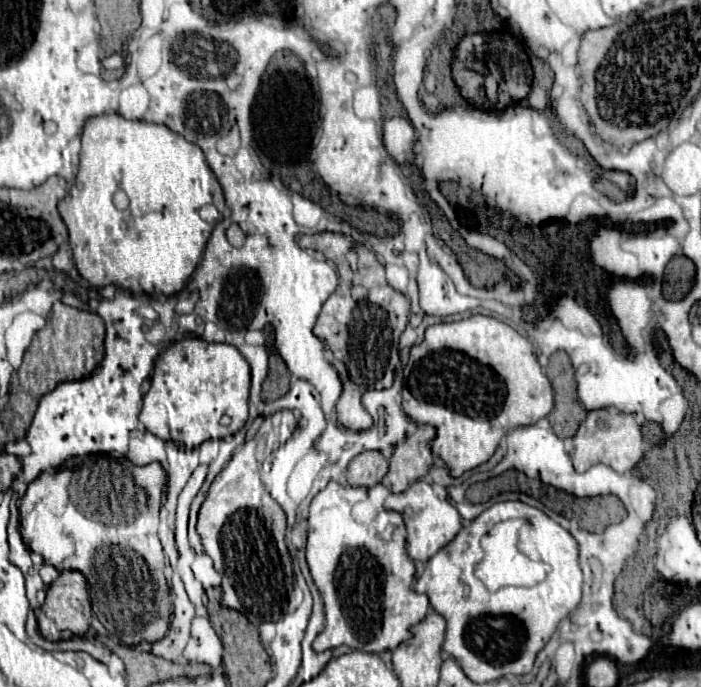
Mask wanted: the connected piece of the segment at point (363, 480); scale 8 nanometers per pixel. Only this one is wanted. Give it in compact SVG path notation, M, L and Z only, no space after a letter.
M364 451L348 465L348 483L354 487L374 487L388 471L388 459L380 451Z

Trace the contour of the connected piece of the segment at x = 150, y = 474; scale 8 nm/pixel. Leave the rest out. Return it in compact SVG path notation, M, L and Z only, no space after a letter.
M98 455L98 459L84 461L72 469L56 473L42 473L32 481L22 497L22 539L26 547L44 557L46 563L60 569L80 571L90 589L92 609L100 623L126 645L138 645L142 641L154 643L168 633L172 601L170 589L164 577L166 557L158 537L160 509L164 499L166 473L160 463L148 463L144 467L132 465L128 459L114 459L110 455Z

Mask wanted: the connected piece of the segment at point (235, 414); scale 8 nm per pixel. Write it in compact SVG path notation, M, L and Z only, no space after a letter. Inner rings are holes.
M198 337L182 339L156 359L152 385L142 401L140 423L162 441L174 441L192 451L204 441L238 433L248 419L248 395L250 365L238 349L228 343L206 343ZM224 415L230 417L228 425L220 425Z

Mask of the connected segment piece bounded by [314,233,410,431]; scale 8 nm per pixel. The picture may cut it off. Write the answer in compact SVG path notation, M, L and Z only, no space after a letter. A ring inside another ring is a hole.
M318 233L318 249L322 251L330 261L336 263L340 273L340 285L332 293L332 297L326 301L318 315L318 323L314 327L314 333L326 341L328 349L334 355L334 367L338 369L344 393L336 403L338 411L338 423L348 429L370 429L372 417L362 407L362 395L368 389L384 389L390 387L394 379L394 367L396 367L396 351L398 351L398 339L408 323L410 313L410 301L394 291L384 275L384 267L376 263L374 255L366 251L362 245L354 245L344 235L338 233ZM356 247L358 253L358 271L354 273L346 263L346 253Z

